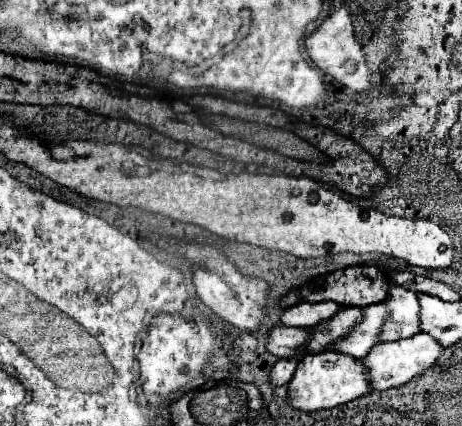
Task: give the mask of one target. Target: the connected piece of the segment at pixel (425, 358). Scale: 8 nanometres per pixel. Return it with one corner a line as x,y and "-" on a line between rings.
425,333
413,335
411,339
379,343
379,347
371,349
371,355
363,357
363,363
367,363
367,371
371,371
371,389
385,391
385,389
405,385
409,379
413,379
415,375
421,375
427,367
431,367
441,355
441,351
443,347
431,335
425,335

